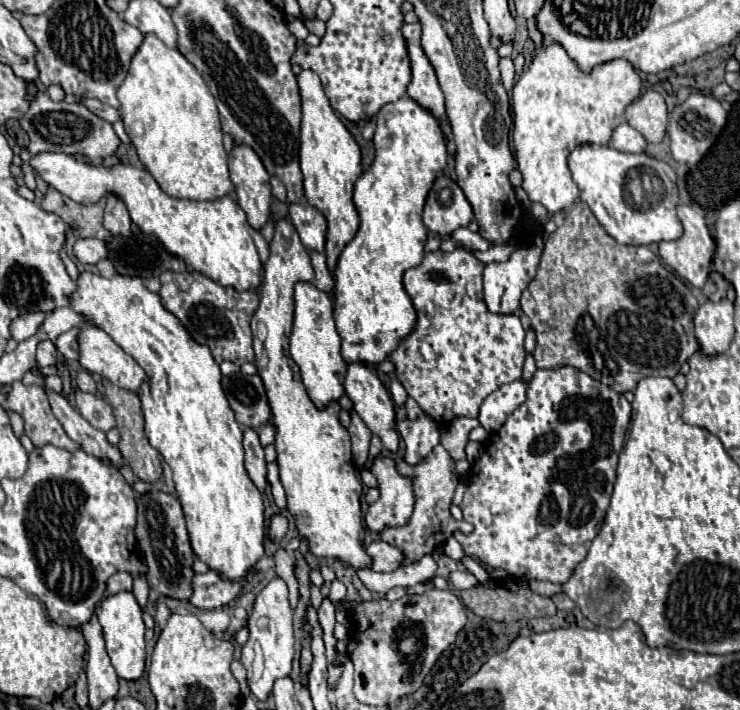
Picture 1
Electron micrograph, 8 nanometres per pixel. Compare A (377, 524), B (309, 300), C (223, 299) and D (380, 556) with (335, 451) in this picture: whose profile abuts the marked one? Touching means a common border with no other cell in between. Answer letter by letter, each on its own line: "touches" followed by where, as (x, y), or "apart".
A: touches (363, 521)
B: touches (290, 353)
C: touches (251, 328)
D: touches (369, 555)

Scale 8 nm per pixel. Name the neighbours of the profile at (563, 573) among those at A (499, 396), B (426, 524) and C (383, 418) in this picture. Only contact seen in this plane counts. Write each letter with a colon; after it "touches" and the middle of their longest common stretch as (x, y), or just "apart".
A: touches (513, 410)
B: touches (464, 532)
C: apart

